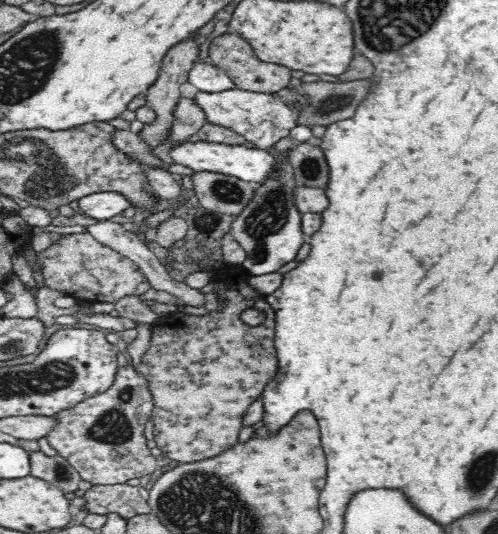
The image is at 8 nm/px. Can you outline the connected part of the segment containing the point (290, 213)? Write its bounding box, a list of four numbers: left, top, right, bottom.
[231,147,304,276]

